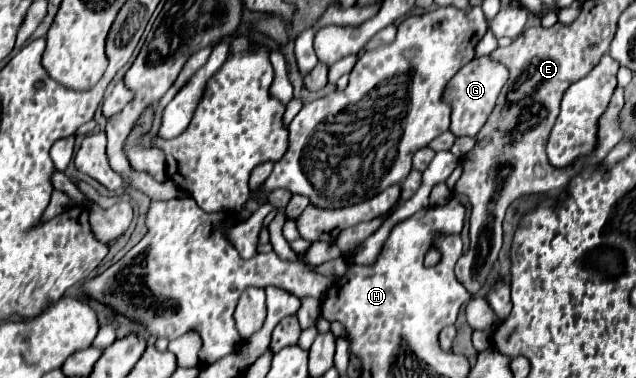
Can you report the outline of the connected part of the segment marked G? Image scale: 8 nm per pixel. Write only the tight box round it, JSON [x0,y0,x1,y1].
[442,56,510,136]

